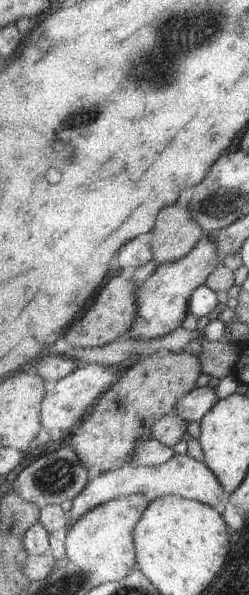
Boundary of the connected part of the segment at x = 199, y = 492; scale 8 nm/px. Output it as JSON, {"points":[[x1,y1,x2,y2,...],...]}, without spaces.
{"points":[[187,454,174,455,170,461,158,466,131,466,129,464,118,470,98,474,86,485,86,490,72,501,69,527,74,527,80,521,80,517,86,515,88,511,120,497,144,495,152,501,164,495,176,495,216,507,226,492,221,481,206,463]]}

